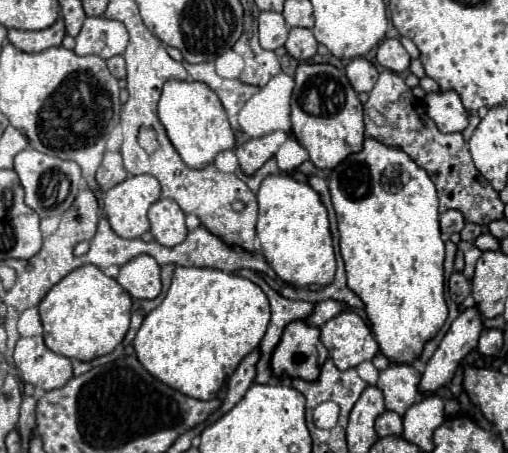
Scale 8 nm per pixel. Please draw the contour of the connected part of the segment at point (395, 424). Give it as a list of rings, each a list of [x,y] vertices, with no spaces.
[[[385,411],[375,419],[375,431],[379,437],[387,435],[401,435],[403,433],[403,423],[401,417],[395,411]]]

